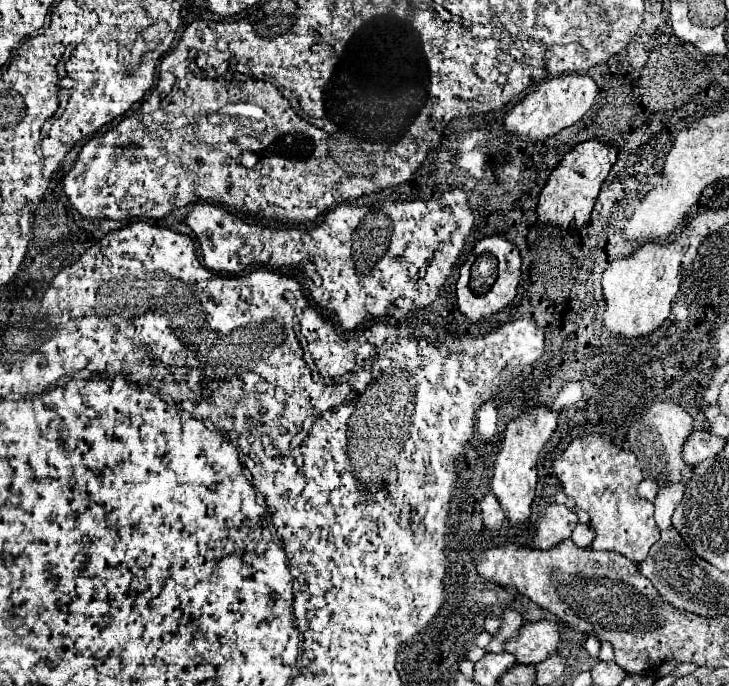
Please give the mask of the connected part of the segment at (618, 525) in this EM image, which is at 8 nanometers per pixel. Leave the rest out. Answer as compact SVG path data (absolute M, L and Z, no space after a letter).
M585 435L583 439L573 439L563 455L555 459L553 473L559 477L565 495L589 515L589 525L597 533L591 549L617 551L633 563L647 557L649 547L659 539L659 527L653 521L653 503L637 497L637 483L643 473L631 451L607 443L601 435Z

